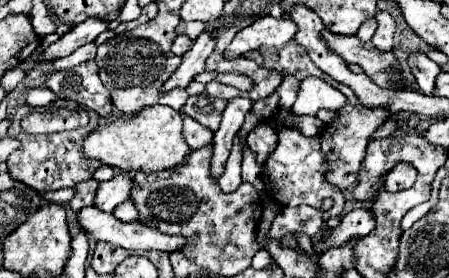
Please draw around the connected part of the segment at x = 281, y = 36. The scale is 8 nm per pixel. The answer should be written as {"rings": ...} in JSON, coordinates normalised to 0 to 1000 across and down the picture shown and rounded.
{"rings":[[[584,58],[566,86],[539,101],[526,122],[526,137],[503,173],[499,201],[508,216],[517,216],[526,201],[539,201],[557,180],[575,180],[575,173],[588,173],[588,165],[628,173],[646,137],[655,137],[655,122],[659,122],[659,86],[655,86],[650,65]]]}

